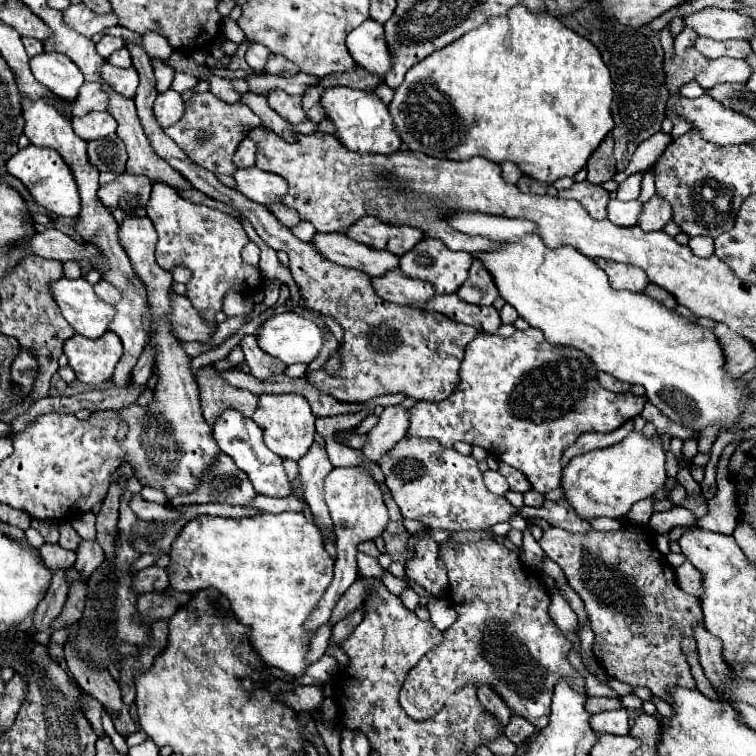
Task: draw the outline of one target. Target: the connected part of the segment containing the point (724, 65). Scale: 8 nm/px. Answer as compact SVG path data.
M722 57L710 61L706 71L700 73L696 81L700 83L700 87L710 89L718 83L746 83L748 77L750 77L750 65L744 59Z

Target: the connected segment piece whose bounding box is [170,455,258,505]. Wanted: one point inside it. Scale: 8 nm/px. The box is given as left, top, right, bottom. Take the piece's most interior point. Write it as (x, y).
(223, 482)

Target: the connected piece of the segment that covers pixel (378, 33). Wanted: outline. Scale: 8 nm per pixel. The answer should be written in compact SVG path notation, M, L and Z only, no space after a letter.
M366 19L360 27L348 33L346 45L354 61L366 71L384 79L386 71L392 67L390 51L384 39L384 27L372 19Z

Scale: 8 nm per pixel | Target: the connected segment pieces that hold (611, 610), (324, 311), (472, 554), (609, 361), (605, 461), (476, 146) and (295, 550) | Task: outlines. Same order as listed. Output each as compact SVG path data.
M630 523L620 531L608 533L594 529L588 533L568 533L560 527L550 527L542 533L538 545L554 563L560 565L568 579L568 585L584 601L596 637L592 653L596 661L606 669L608 677L618 679L632 687L646 687L652 691L652 695L658 695L664 701L670 701L668 687L696 689L696 681L690 675L690 665L680 649L680 643L682 635L692 635L692 623L698 623L702 619L702 607L696 597L684 593L676 585L672 569L668 577L666 561L654 549L648 529L634 527Z
M126 43L124 47L130 51L132 67L140 75L140 87L136 91L134 103L154 151L162 159L166 159L178 173L182 173L198 191L240 211L252 223L256 233L266 241L266 245L276 251L286 251L290 257L292 277L306 299L306 307L320 315L336 319L338 325L344 329L344 339L340 343L342 371L338 371L338 375L326 375L326 371L318 369L308 373L306 379L316 389L344 403L364 403L386 393L402 393L416 401L442 401L450 397L450 393L458 385L458 369L464 359L464 349L478 335L478 331L470 325L456 323L442 313L430 313L424 309L384 301L376 295L366 273L324 259L310 243L302 243L292 235L288 227L282 227L282 223L278 223L278 219L274 219L274 215L266 207L242 197L240 191L222 185L214 173L198 167L196 163L190 163L190 159L182 155L184 151L178 151L172 139L162 129L158 129L158 123L154 119L152 105L158 91L150 57L140 45Z
M494 541L464 545L442 543L440 553L442 565L446 565L450 579L450 589L446 595L450 605L456 609L458 619L444 631L444 643L427 653L410 671L400 691L400 705L412 719L430 719L444 707L448 695L460 689L460 685L490 685L504 699L504 703L512 709L514 715L524 717L536 729L544 729L548 725L554 683L558 683L560 679L567 679L579 693L587 693L587 688L584 676L568 661L572 643L550 619L550 593L540 583L540 571L526 569L518 553Z
M448 211L446 221L460 233L482 235L498 243L496 249L482 251L476 257L492 275L500 297L512 305L518 315L530 323L530 327L538 327L548 343L574 347L582 351L598 371L610 373L612 377L630 385L642 385L646 389L648 401L654 407L658 407L668 419L678 421L692 431L704 431L708 425L730 429L738 423L738 417L744 413L748 403L748 393L744 387L740 387L740 379L732 379L724 373L722 347L710 329L698 327L696 323L676 315L672 309L666 309L662 303L650 299L644 293L612 289L608 275L592 259L584 257L572 247L546 247L532 221L472 211Z
M632 431L624 441L606 449L594 449L590 453L570 459L562 471L562 491L568 505L584 521L594 517L622 519L634 503L652 497L666 483L664 449L660 437L648 439L644 433Z
M514 7L414 65L396 89L388 111L394 129L410 151L452 161L476 155L494 163L512 161L522 175L542 185L552 185L560 177L576 175L590 153L612 131L610 103L612 79L598 49L558 19L532 15L526 7Z
M264 513L242 519L196 517L184 525L168 555L170 565L166 571L174 591L192 593L208 587L218 589L224 597L228 597L234 617L238 617L242 625L250 627L250 645L254 651L258 651L262 663L276 667L292 677L304 675L304 669L308 667L304 657L310 645L310 635L302 623L324 595L334 573L334 563L326 553L322 535L314 523L306 523L302 513Z

